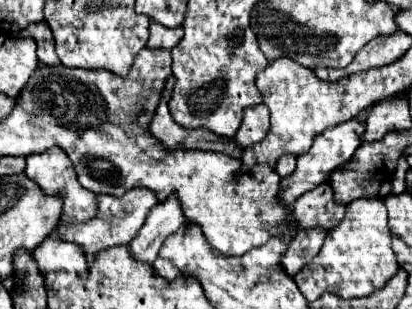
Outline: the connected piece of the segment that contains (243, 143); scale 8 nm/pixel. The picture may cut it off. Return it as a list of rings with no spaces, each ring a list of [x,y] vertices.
[[[263,105],[247,107],[243,111],[243,121],[237,133],[231,137],[231,141],[239,147],[249,147],[253,143],[259,143],[269,133],[269,111]]]

